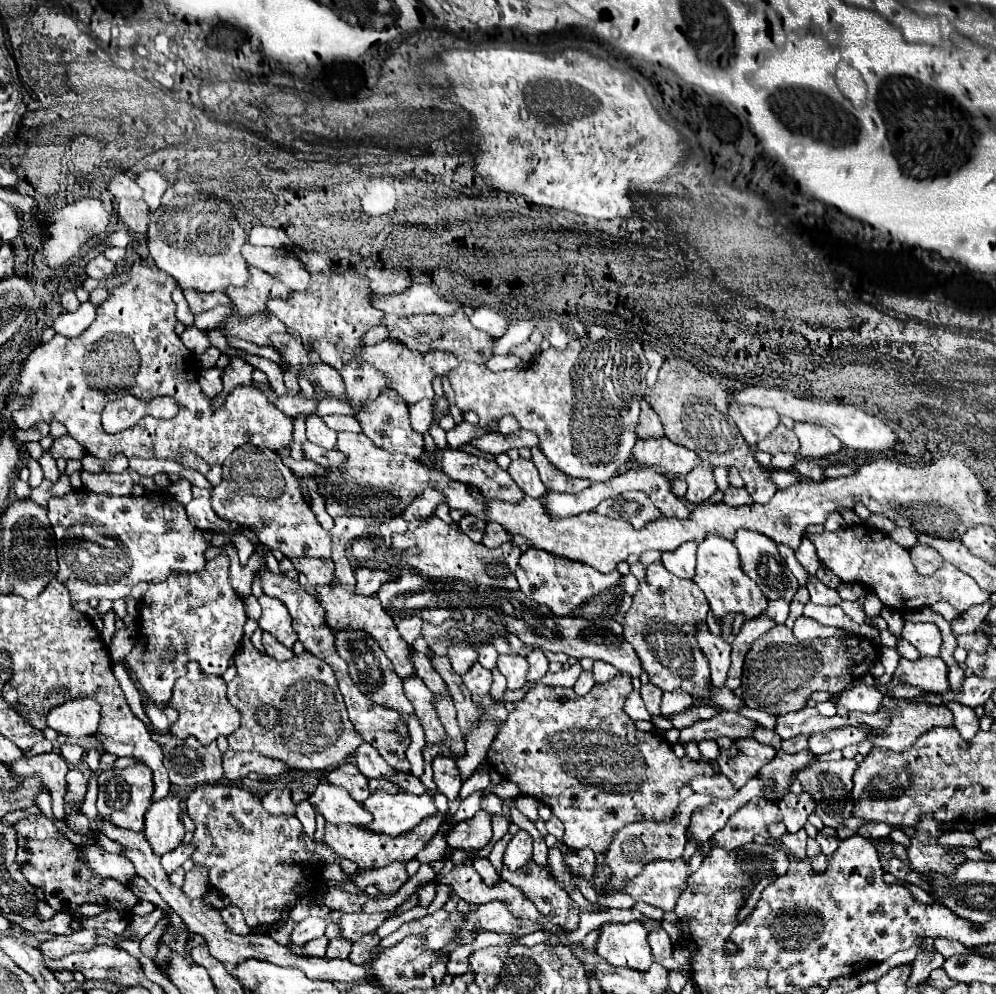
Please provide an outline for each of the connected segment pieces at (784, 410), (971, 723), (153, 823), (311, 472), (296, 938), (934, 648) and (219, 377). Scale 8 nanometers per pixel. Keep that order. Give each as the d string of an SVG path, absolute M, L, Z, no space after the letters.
M747 385L743 389L735 389L735 391L731 391L731 399L737 401L737 403L745 403L745 405L749 403L749 405L759 405L759 407L773 407L773 409L779 411L779 415L789 415L793 421L805 421L805 423L813 423L813 425L823 425L849 449L885 451L885 449L893 449L899 443L897 435L881 419L877 419L873 415L867 415L865 411L855 409L853 405L801 399L801 397L795 397L789 391L767 389L767 387L759 387L759 385Z
M947 705L949 709L953 709L955 715L955 729L961 733L961 737L971 739L973 735L977 735L979 731L979 717L977 713L967 707L967 705Z
M175 797L155 801L145 817L145 837L151 843L155 855L163 855L181 845L185 835L181 823L181 805Z
M283 457L282 461L299 477L318 477L325 471L320 465L306 459L294 461L291 457Z
M307 917L303 919L293 931L291 931L291 945L305 945L307 941L313 941L317 937L325 935L325 927L331 923L331 917L319 919L319 917Z
M905 622L901 636L905 641L909 641L921 656L940 656L942 638L935 624Z
M219 367L205 369L203 373L199 373L199 383L207 397L215 397L217 393L223 391L223 369Z

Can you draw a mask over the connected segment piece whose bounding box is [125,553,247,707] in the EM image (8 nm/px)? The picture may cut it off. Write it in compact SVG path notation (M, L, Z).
M225 553L207 561L199 573L171 573L165 581L149 585L141 601L137 629L141 635L125 659L141 695L167 707L173 683L187 673L185 665L191 659L201 665L203 673L223 675L243 639L245 621L243 599L229 583L229 557Z

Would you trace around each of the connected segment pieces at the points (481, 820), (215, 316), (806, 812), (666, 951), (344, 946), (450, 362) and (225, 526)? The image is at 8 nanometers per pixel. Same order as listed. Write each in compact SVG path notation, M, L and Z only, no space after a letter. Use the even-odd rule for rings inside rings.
M479 811L475 817L455 823L453 831L447 835L447 845L453 849L481 849L491 841L491 837L491 815Z
M223 307L223 309L211 309L207 313L195 315L195 325L201 331L211 331L215 327L219 327L219 321L223 321L223 317L227 317L227 313L231 313L233 307Z
M785 793L779 797L777 807L783 813L785 825L789 833L797 833L799 829L803 829L803 825L807 823L807 817L815 811L815 797L811 793Z
M665 929L649 931L647 939L649 939L649 945L651 945L655 957L671 957L671 953L673 953L673 945L671 945L669 935L667 935Z
M333 939L329 941L329 947L327 947L327 955L329 959L347 959L349 953L351 953L351 941L347 939Z
M427 353L425 363L433 367L435 375L449 375L449 371L453 371L459 365L455 355L451 353Z
M205 497L193 499L185 509L187 509L187 517L189 517L191 525L199 531L211 531L211 533L219 533L219 535L239 531L239 529L243 531L243 525L231 525L231 523L225 523L223 519L219 519L211 507L211 501Z

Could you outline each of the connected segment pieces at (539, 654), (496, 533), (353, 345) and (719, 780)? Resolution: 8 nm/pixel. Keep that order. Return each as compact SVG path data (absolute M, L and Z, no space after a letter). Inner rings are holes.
M533 651L527 655L527 661L529 661L529 673L527 673L527 681L529 683L535 683L539 681L547 671L549 671L549 661L547 657L543 655L543 651Z
M487 523L487 529L485 529L485 537L483 537L483 545L495 549L499 547L501 543L509 541L509 533L499 525L499 523Z
M331 271L329 279L321 273L311 273L311 285L303 293L291 293L287 301L269 301L271 313L281 319L291 333L299 333L303 345L307 349L315 349L323 361L331 363L339 369L347 393L351 393L353 401L365 401L367 397L375 397L387 387L387 379L373 365L361 363L355 357L355 349L361 347L361 337L375 325L381 325L385 313L379 313L371 305L371 291L367 289L367 281L363 281L361 273L351 271Z
M719 775L719 777L695 777L695 781L691 781L691 787L695 793L703 793L703 795L709 795L715 799L729 799L735 795L735 787L723 775Z

